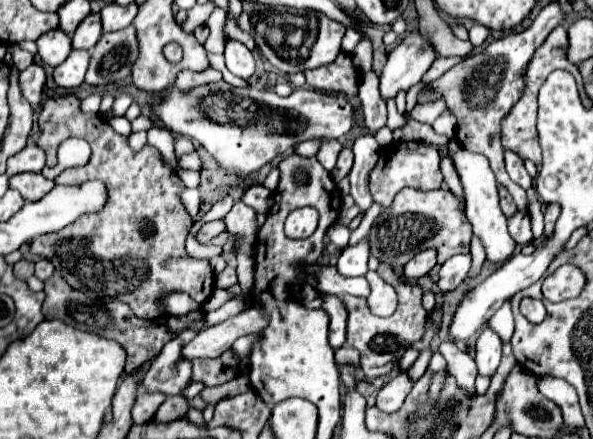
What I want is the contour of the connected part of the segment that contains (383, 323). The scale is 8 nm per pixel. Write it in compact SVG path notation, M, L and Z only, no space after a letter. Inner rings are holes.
M381 263L378 274L391 284L398 295L396 312L390 318L380 318L370 312L370 306L360 296L344 296L344 304L348 308L348 332L346 332L346 344L356 348L360 352L360 366L366 378L376 378L382 374L388 374L398 360L404 356L406 348L418 342L424 336L428 312L422 308L422 288L406 284L402 276L396 276L392 269Z

